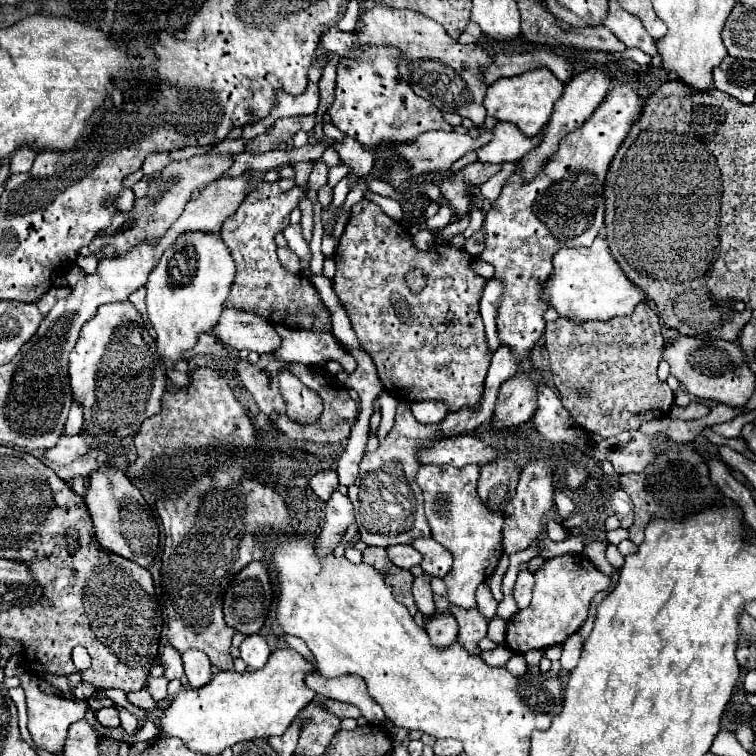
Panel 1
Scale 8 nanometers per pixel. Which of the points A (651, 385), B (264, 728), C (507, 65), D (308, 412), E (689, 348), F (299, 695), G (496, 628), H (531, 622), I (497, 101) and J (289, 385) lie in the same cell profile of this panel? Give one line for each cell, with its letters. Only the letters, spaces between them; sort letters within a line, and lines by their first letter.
A
B F
C
D J
E
G
H
I

